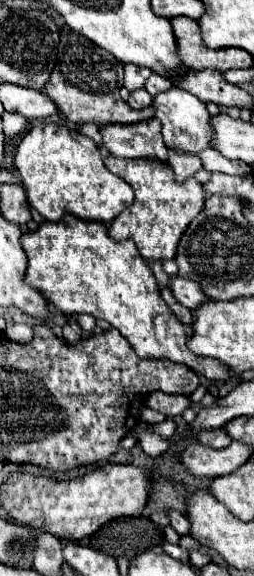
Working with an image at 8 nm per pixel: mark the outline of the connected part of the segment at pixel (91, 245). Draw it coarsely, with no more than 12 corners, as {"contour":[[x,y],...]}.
{"contour":[[66,215],[22,233],[24,283],[210,381],[132,239]]}

